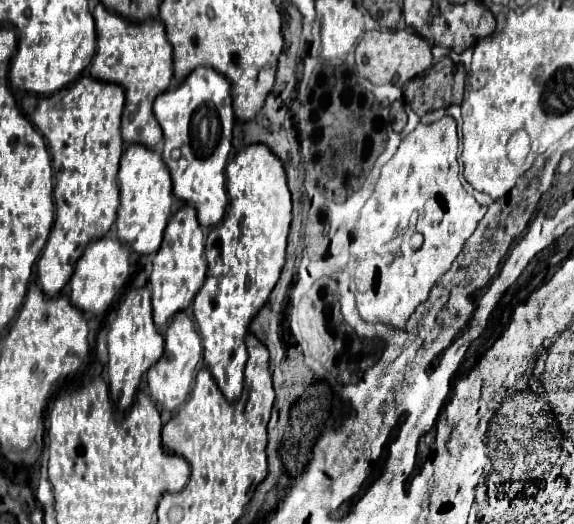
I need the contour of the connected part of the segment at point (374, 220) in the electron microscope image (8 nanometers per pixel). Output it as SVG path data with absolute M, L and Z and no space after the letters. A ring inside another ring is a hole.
M446 115L434 123L418 125L410 135L402 139L398 151L384 165L380 181L372 197L366 201L360 213L358 227L354 229L354 235L352 235L350 249L354 249L354 245L374 247L376 243L376 255L350 255L350 261L348 261L348 273L352 277L350 289L356 295L360 317L372 323L382 321L398 329L404 329L404 323L414 313L416 305L428 297L428 291L432 289L432 285L452 265L458 256L458 251L472 235L472 231L476 229L476 223L484 217L484 213L486 213L486 207L480 205L460 183L457 124L454 117ZM414 231L418 231L424 237L424 243L420 237L418 245L414 245L412 239L418 237L418 233Z

